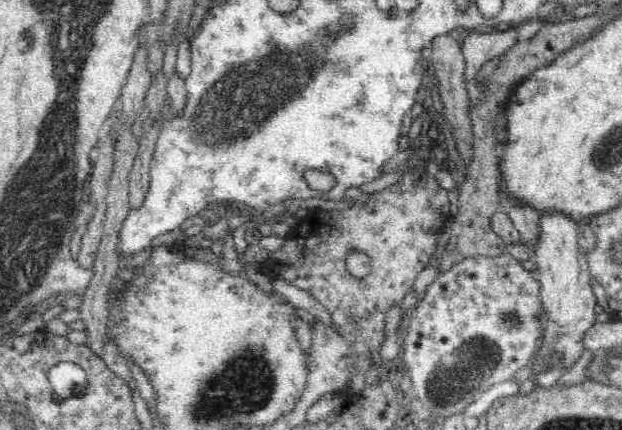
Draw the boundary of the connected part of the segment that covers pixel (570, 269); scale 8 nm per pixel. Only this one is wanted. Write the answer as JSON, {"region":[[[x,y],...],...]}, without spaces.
{"region":[[[541,212],[539,213],[539,227],[541,227],[541,230],[537,234],[539,238],[537,247],[535,247],[538,265],[537,280],[540,283],[540,295],[547,316],[544,324],[543,342],[531,369],[531,378],[539,372],[545,372],[547,368],[555,370],[555,368],[573,366],[581,358],[581,354],[585,352],[583,336],[585,336],[587,330],[591,330],[593,324],[596,324],[597,314],[599,313],[598,303],[591,285],[592,278],[588,258],[581,253],[581,247],[579,247],[577,222],[560,212]]]}

